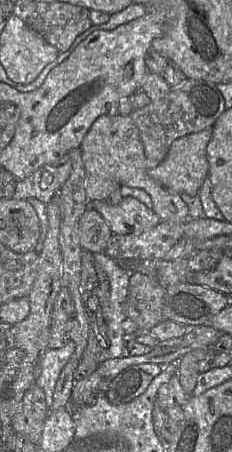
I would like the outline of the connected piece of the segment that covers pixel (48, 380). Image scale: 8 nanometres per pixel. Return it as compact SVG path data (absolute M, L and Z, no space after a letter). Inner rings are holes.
M68 337L68 342L58 349L47 349L41 364L41 372L36 384L45 393L46 404L50 409L53 404L54 390L60 373L75 351L75 343Z

